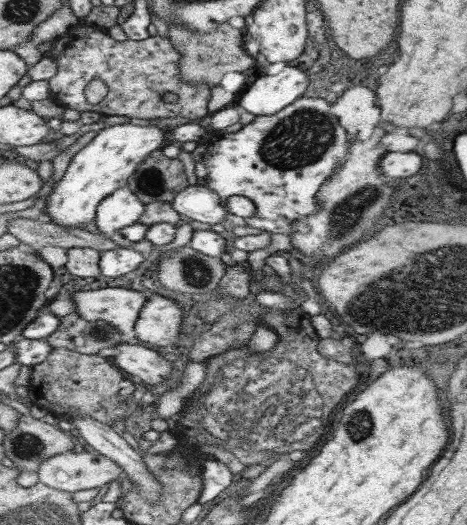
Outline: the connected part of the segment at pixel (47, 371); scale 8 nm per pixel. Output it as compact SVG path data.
M55 349L46 362L32 367L30 390L27 397L32 404L39 405L58 418L68 420L77 415L89 415L105 424L125 417L127 404L119 397L121 380L128 375L109 358L84 355L73 349Z

